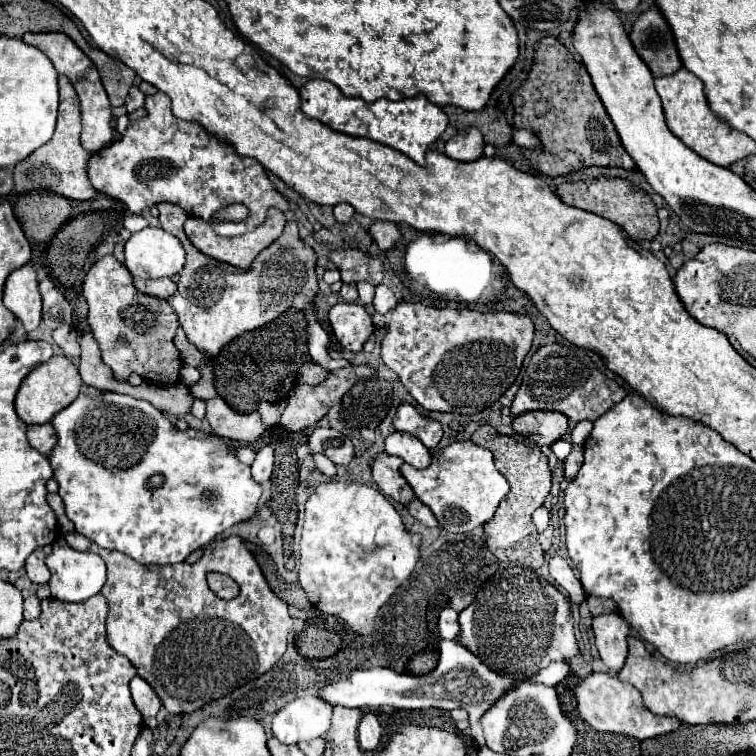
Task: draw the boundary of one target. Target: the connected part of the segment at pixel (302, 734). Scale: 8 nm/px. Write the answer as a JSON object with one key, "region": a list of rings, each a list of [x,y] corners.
{"region":[[[304,696],[288,702],[276,712],[272,732],[282,744],[298,744],[324,736],[330,728],[332,706],[326,706],[318,696]]]}

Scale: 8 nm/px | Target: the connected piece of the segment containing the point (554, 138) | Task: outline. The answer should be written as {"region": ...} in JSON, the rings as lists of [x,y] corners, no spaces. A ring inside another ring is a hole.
{"region":[[[548,36],[536,44],[532,72],[512,98],[516,128],[530,128],[540,136],[544,150],[522,150],[530,164],[546,176],[562,176],[580,172],[588,166],[620,166],[636,170],[636,162],[624,150],[620,136],[596,94],[584,64],[574,60],[570,50],[556,38]]]}

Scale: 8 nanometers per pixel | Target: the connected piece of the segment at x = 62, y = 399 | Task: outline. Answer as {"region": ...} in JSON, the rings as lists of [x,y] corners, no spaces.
{"region":[[[52,356],[46,364],[40,364],[22,380],[16,394],[16,412],[26,424],[46,424],[54,418],[54,414],[76,400],[76,396],[80,394],[80,386],[82,378],[74,362],[66,356]]]}

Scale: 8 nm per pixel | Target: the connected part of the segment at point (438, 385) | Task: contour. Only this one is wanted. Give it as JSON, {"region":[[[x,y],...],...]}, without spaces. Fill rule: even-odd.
{"region":[[[398,302],[386,314],[386,336],[382,340],[382,360],[394,370],[402,386],[428,412],[476,414],[500,400],[520,374],[522,362],[532,348],[534,324],[528,316],[514,312],[476,312],[468,308],[434,308],[424,304]]]}

